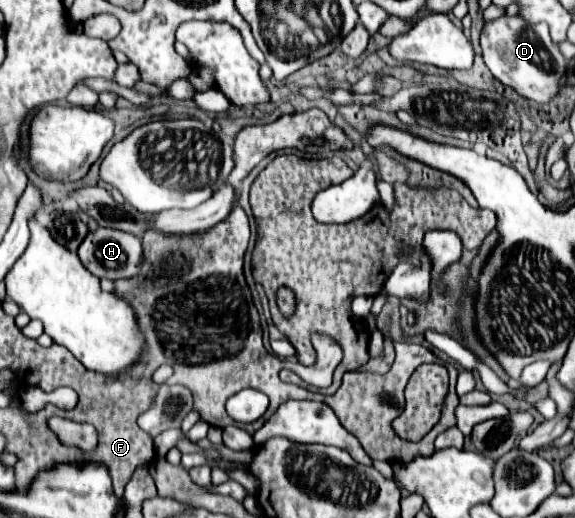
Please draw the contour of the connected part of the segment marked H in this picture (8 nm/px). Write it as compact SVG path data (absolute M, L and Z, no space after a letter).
M97 228L95 232L89 232L85 240L79 246L79 258L83 266L97 278L109 278L109 280L119 280L119 278L129 278L139 274L139 266L143 260L141 252L141 238L123 230L113 230L113 228Z

